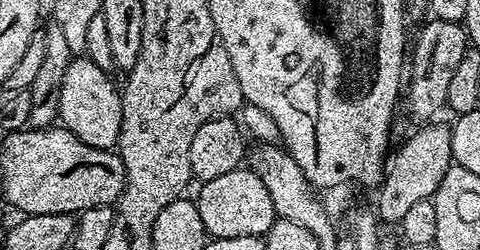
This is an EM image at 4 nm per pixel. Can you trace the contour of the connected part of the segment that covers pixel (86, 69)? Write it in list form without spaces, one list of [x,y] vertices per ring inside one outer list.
[[[77,56],[69,63],[63,75],[63,88],[59,90],[60,125],[79,136],[83,144],[91,144],[91,148],[113,150],[119,140],[119,128],[123,124],[121,90],[109,77],[110,71],[99,68],[87,56]]]

